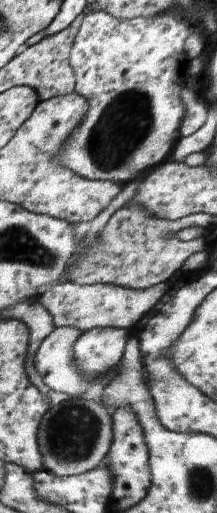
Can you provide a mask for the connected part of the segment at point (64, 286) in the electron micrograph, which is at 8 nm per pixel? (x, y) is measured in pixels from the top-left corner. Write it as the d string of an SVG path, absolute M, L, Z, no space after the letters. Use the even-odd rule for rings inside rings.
M61 281L47 293L40 302L53 316L56 327L75 327L82 332L105 327L132 330L142 318L162 300L171 285L161 283L146 289L130 289L119 285L97 283L82 285L71 281Z

